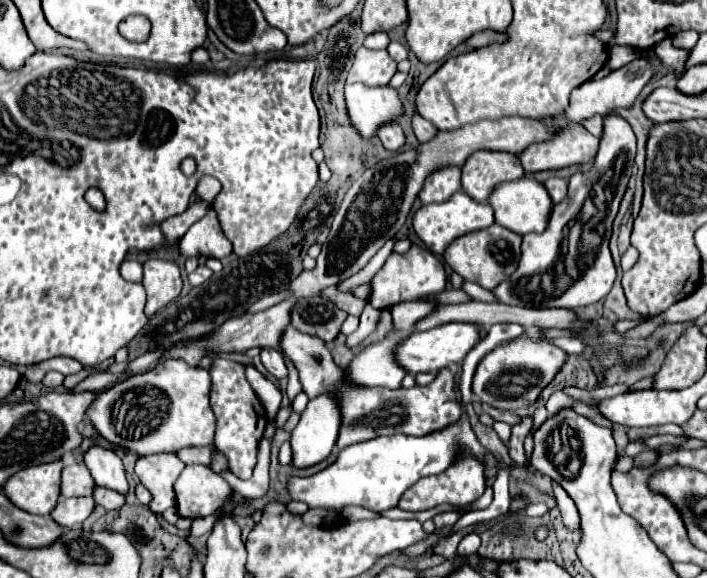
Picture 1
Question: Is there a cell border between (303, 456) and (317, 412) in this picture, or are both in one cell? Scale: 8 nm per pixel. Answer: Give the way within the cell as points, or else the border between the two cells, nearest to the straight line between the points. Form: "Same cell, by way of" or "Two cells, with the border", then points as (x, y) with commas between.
Same cell, by way of (310, 434)

